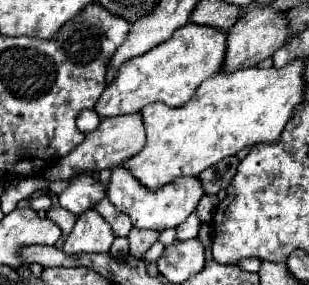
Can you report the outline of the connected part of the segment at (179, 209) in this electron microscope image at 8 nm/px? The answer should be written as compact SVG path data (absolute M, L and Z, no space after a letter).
M125 168L113 170L109 192L107 192L107 198L131 218L135 228L149 228L157 232L175 228L181 222L185 222L185 218L195 210L201 196L203 192L201 192L201 184L197 184L197 178L181 178L169 184L169 188L163 188L161 192L149 192L147 188L141 188L141 184L137 184L137 180L133 180L133 176L125 172Z

